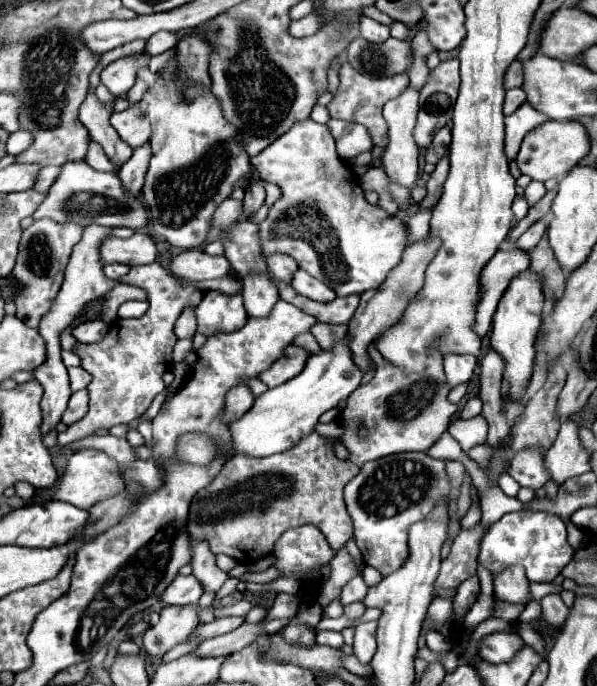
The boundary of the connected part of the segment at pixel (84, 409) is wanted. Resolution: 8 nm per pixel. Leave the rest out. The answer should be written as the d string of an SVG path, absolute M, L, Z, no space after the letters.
M82 389L82 391L76 391L76 393L70 397L68 409L66 409L64 415L62 415L62 423L64 423L64 425L74 425L74 423L78 423L80 419L84 419L86 413L88 413L88 391Z

